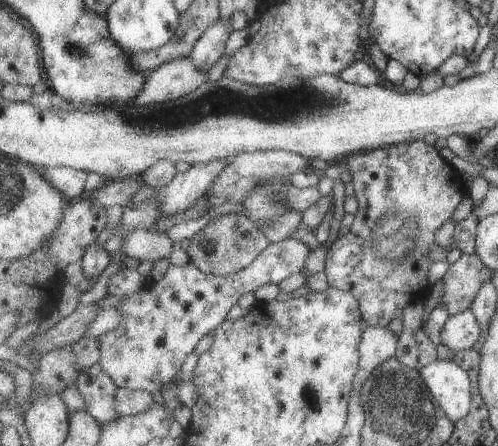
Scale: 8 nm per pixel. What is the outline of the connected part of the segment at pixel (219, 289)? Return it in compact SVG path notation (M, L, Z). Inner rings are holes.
M285 239L273 242L245 269L237 271L235 275L217 276L201 271L199 267L188 260L183 265L170 265L159 281L150 281L148 287L135 291L119 300L117 309L123 313L123 323L105 335L99 335L98 362L103 371L115 381L118 388L131 391L145 391L155 393L160 391L166 383L175 382L179 370L185 359L189 357L199 341L211 331L217 330L227 319L229 311L237 305L237 301L246 293L255 292L265 284L279 284L291 275L298 273L307 265L311 249L297 239Z

